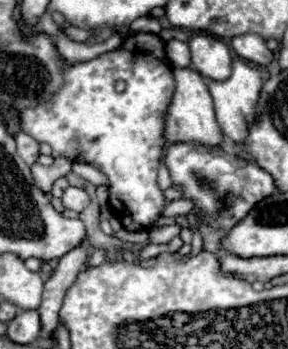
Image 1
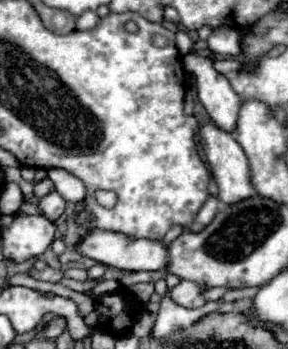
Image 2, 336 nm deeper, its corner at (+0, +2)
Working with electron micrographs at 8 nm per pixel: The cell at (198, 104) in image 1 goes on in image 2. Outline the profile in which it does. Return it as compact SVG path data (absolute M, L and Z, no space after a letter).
M208 119L204 125L200 125L200 143L208 161L208 167L212 171L212 177L216 179L218 185L218 199L232 205L234 201L242 201L242 197L254 197L254 189L250 185L250 169L248 169L248 159L234 139L232 133L216 127L212 119Z

